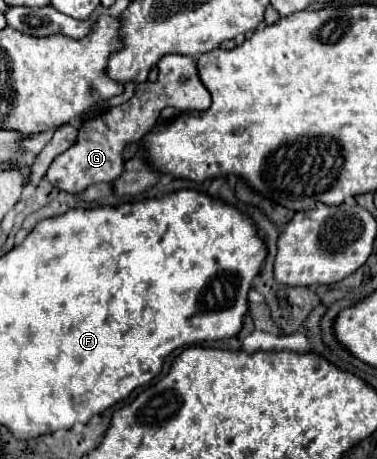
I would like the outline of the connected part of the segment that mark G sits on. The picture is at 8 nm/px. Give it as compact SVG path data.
M162 56L158 70L160 74L156 82L146 80L136 84L136 94L128 102L110 108L102 116L80 126L78 140L66 152L58 154L46 172L52 186L70 194L82 194L92 184L114 182L114 178L122 174L122 166L126 162L124 148L128 144L138 144L140 138L144 138L154 128L164 108L172 106L180 112L202 112L210 108L210 92L202 86L202 80L198 78L198 66L192 56Z

